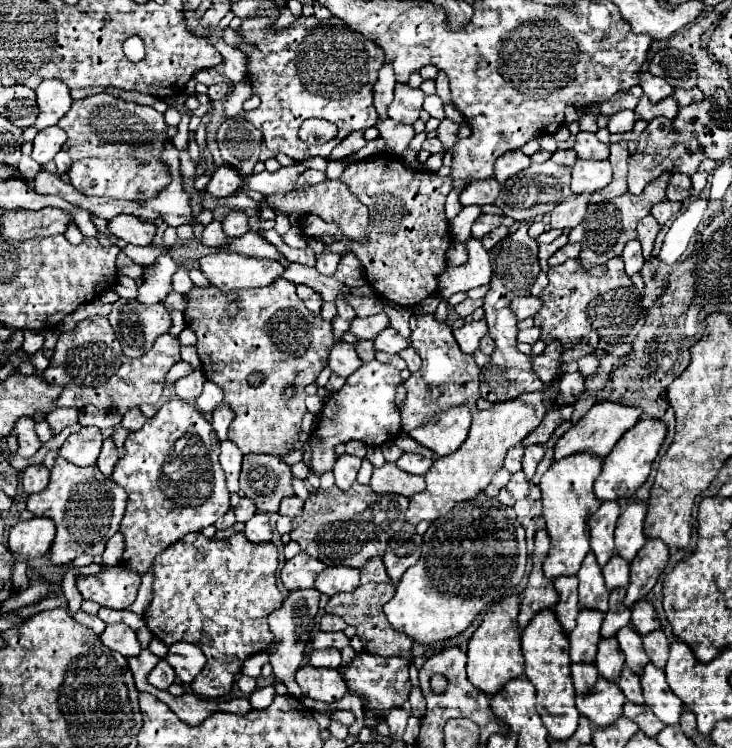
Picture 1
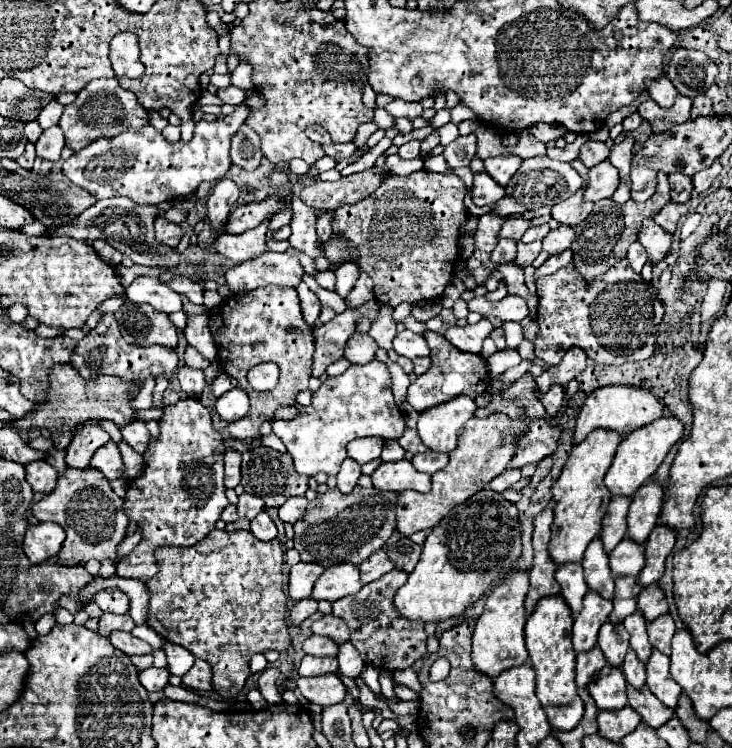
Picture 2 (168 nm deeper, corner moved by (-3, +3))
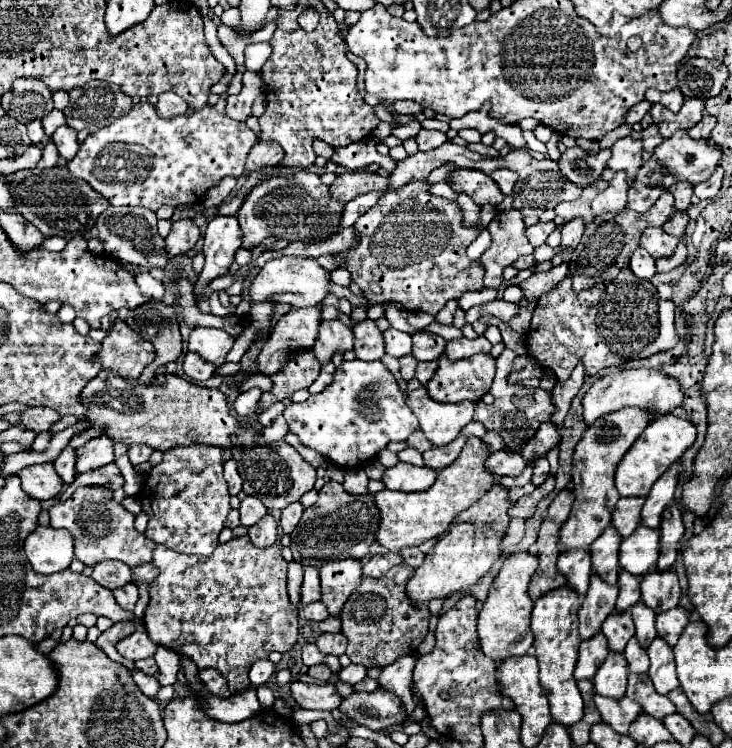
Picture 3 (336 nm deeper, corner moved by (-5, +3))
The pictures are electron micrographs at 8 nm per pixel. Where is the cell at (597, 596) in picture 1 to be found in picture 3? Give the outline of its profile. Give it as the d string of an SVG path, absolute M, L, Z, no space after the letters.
M609 525L599 539L593 541L591 545L591 561L593 561L593 571L607 583L617 583L619 577L619 545L621 545L621 535L613 525Z

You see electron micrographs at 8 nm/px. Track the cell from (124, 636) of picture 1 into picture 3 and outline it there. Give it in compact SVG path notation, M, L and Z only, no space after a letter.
M137 627L133 635L117 643L117 651L121 657L129 661L139 661L139 659L153 657L153 653L157 651L157 645L149 639L145 627Z

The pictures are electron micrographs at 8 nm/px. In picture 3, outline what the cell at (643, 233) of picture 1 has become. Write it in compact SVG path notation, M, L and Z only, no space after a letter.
M647 229L641 235L641 247L647 249L655 259L659 257L671 257L675 247L677 247L679 239L675 239L673 235L667 235L663 229Z

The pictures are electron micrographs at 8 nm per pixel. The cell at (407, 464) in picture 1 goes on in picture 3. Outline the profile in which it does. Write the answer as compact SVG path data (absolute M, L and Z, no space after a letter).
M459 435L457 439L453 439L453 443L449 445L443 445L443 447L433 447L429 451L423 453L423 461L427 467L435 469L435 471L441 471L443 467L447 467L451 461L455 461L463 449L467 441L467 435Z

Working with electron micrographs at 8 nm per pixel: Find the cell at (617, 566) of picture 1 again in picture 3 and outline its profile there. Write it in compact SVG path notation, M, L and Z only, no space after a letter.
M639 525L635 533L621 543L619 565L631 575L645 575L659 559L659 529Z

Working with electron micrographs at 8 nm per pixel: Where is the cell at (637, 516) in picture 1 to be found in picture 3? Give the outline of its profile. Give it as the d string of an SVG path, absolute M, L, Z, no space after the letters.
M673 463L663 473L663 477L653 485L653 489L647 495L647 501L643 505L643 511L641 511L641 523L643 525L653 527L653 529L659 527L665 507L673 501L673 495L675 495L677 483L679 483L679 473L681 473L681 465Z

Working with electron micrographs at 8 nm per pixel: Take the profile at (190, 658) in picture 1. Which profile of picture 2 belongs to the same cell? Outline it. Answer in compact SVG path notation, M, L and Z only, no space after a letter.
M195 659L193 667L183 675L183 685L195 691L209 691L211 689L211 667L203 659Z

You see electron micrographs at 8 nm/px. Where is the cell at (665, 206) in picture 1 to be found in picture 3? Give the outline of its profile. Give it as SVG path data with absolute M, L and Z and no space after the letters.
M675 211L675 217L669 219L669 221L665 223L663 231L667 231L667 233L673 235L673 237L683 237L683 235L685 235L685 227L687 227L687 223L689 223L689 215L687 215L685 211L683 211L683 213Z

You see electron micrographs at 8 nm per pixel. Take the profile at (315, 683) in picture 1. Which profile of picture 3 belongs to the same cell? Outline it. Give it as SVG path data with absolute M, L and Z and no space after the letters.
M295 679L291 681L291 697L297 701L301 709L315 709L315 711L333 711L341 703L341 695L337 693L333 683L313 685Z

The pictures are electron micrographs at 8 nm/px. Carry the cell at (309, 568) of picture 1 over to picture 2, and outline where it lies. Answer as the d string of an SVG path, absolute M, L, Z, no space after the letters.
M299 561L297 565L293 565L291 571L289 571L289 597L293 601L311 597L313 583L317 581L317 577L323 571L325 571L325 567L321 567L317 563L303 563L303 561Z

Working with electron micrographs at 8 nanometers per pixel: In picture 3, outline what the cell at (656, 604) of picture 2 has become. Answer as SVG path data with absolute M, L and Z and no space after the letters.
M651 569L641 581L641 599L655 613L663 613L677 607L681 599L681 587L675 569Z

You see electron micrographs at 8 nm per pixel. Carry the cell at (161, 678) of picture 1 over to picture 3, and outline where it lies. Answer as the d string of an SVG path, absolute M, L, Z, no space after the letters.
M133 671L131 673L131 677L133 677L133 681L135 681L135 685L147 695L147 697L153 697L157 691L159 691L159 681L155 679L155 677L149 677L149 675L141 675L141 671Z

